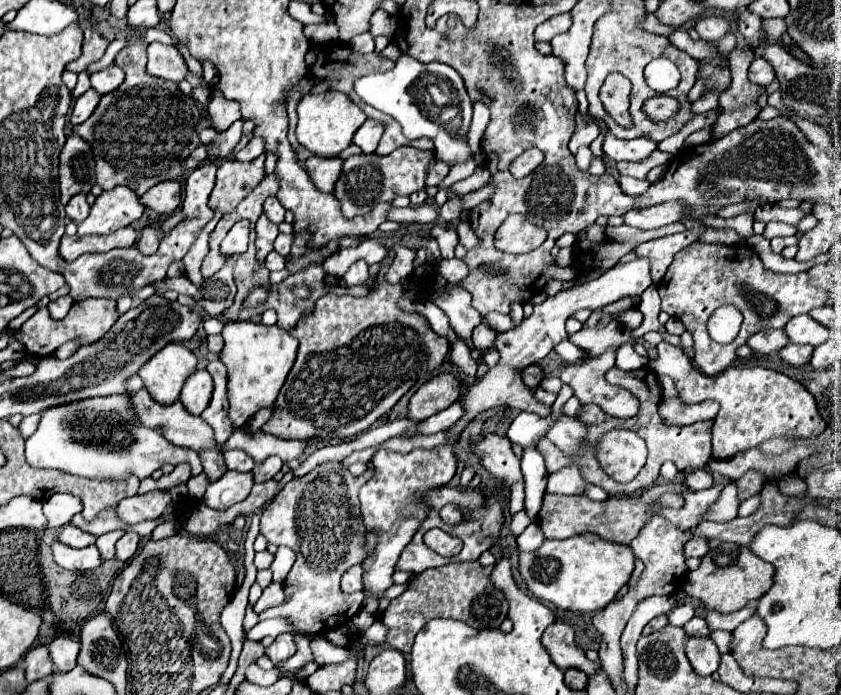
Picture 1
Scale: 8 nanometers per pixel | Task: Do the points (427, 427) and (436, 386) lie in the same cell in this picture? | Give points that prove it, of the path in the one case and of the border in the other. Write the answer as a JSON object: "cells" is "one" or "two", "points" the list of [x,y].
{"cells":"two","points":[[420,422],[446,410],[446,408],[459,401]]}

